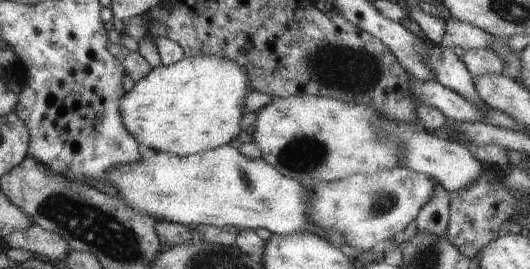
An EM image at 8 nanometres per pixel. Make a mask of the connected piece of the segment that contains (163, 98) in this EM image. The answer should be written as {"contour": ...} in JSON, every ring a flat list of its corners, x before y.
{"contour":[[205,54,185,56,173,65,161,64,155,67,143,79,135,82,121,101,121,112,127,131,135,136,140,146,144,146,149,152,183,157,221,147,235,139,241,133,243,103,250,92,251,85,245,66,235,63,235,60]]}

